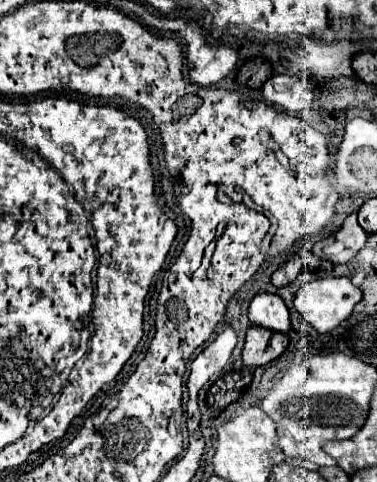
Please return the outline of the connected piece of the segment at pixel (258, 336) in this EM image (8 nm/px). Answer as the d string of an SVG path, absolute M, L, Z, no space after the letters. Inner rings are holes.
M250 325L246 333L246 345L242 351L242 359L246 365L256 365L256 367L268 365L270 361L278 359L286 351L288 343L290 343L288 335L270 331L266 327Z

